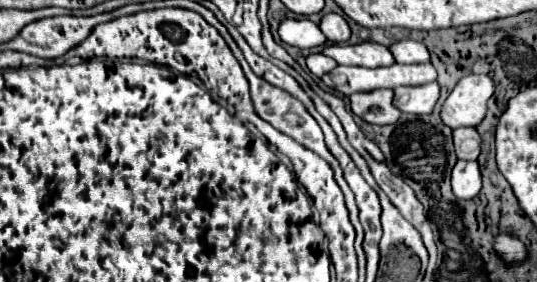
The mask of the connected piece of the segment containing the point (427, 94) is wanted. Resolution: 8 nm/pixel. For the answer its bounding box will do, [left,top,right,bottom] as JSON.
[393,81,439,115]

